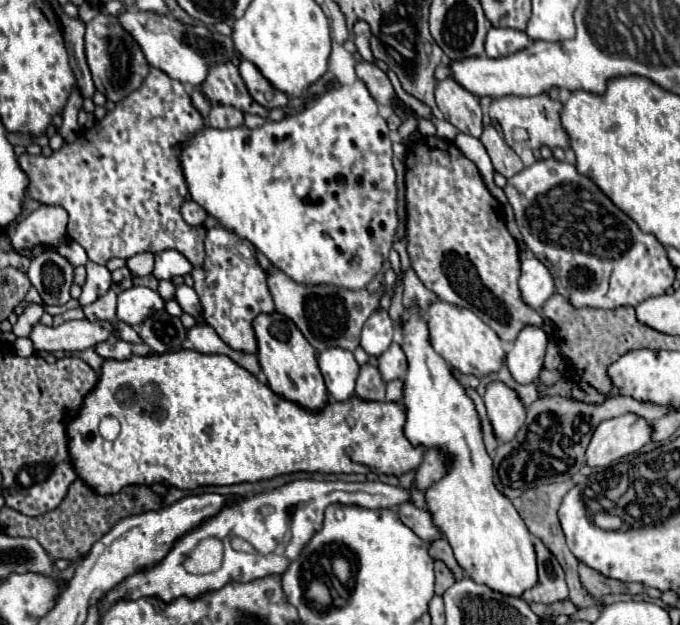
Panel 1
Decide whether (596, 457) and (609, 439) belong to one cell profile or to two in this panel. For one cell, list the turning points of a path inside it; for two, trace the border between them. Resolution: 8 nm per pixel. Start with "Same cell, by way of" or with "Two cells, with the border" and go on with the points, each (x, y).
Same cell, by way of (603, 448)

